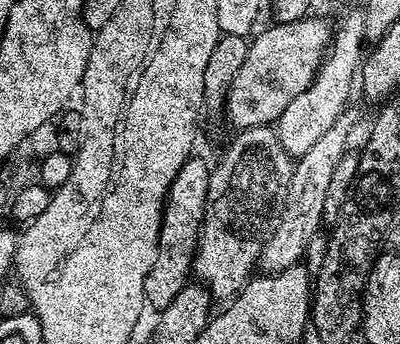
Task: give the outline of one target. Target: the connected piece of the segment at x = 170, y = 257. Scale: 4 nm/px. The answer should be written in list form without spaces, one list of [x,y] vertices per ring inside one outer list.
[[[193,156],[186,164],[182,164],[178,176],[174,176],[168,189],[168,199],[164,202],[164,219],[160,225],[160,251],[144,285],[144,301],[158,310],[168,307],[170,300],[174,300],[174,296],[178,296],[178,292],[182,292],[182,288],[189,285],[193,277],[200,229],[206,216],[209,173],[209,163],[204,163],[199,156]]]

